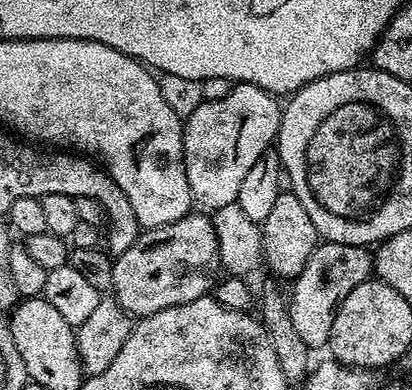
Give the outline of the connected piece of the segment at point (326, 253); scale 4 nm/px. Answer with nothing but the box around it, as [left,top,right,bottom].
[287,242,374,349]

